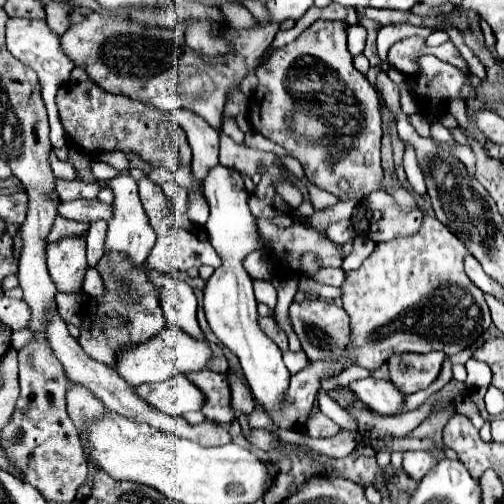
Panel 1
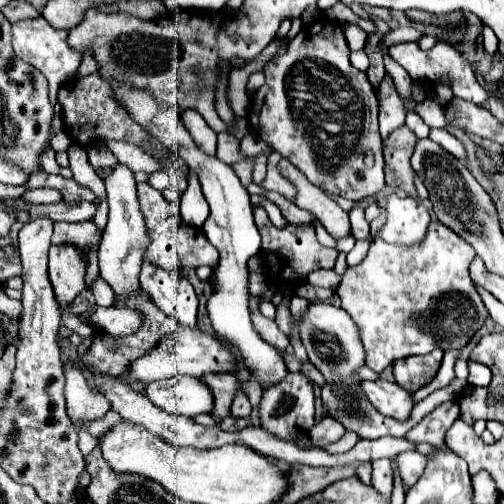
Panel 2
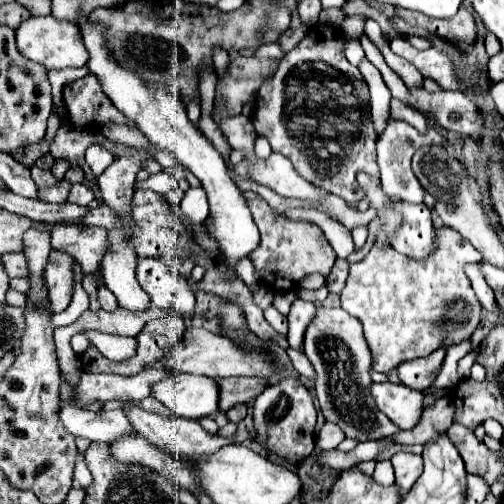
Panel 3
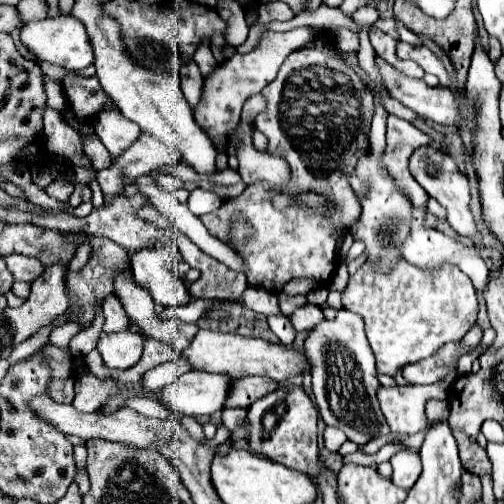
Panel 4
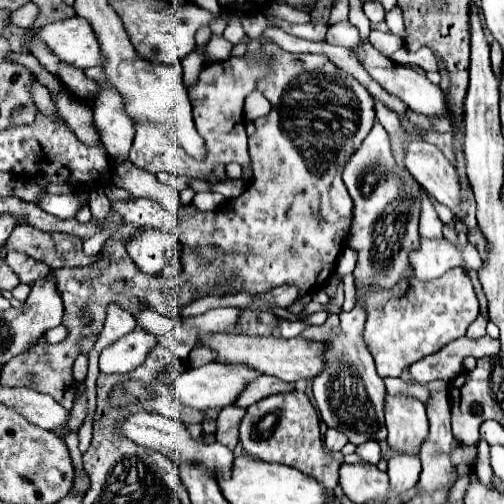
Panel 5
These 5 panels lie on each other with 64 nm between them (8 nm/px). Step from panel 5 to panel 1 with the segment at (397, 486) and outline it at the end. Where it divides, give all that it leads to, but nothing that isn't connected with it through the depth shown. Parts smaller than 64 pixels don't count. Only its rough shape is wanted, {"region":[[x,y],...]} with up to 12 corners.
{"region":[[404,452],[404,470],[422,480],[440,460],[430,452]]}

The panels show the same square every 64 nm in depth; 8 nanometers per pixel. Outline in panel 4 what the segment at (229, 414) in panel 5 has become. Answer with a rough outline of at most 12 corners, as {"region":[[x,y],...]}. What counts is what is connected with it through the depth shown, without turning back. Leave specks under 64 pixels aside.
{"region":[[226,408],[222,424],[230,430],[238,428],[246,418],[244,408]]}

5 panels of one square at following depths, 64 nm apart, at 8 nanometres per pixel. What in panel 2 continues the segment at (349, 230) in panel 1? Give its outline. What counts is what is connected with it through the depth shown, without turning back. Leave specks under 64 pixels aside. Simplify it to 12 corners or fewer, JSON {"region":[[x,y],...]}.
{"region":[[286,158],[278,170],[334,240],[352,236],[348,212],[312,186]]}

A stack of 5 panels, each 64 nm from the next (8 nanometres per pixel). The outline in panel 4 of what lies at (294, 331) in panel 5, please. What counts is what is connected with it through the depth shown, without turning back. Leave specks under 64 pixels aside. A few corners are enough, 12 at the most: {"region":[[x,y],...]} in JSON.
{"region":[[268,316],[268,326],[282,344],[294,342],[294,328],[286,316]]}

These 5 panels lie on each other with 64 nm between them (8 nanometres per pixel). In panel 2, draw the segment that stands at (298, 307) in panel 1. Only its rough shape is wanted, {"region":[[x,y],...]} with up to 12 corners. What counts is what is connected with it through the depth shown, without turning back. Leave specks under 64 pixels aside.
{"region":[[310,302],[298,318],[324,404],[360,438],[406,436],[464,392],[454,380],[404,422],[376,412],[352,372],[364,348],[350,314]]}

